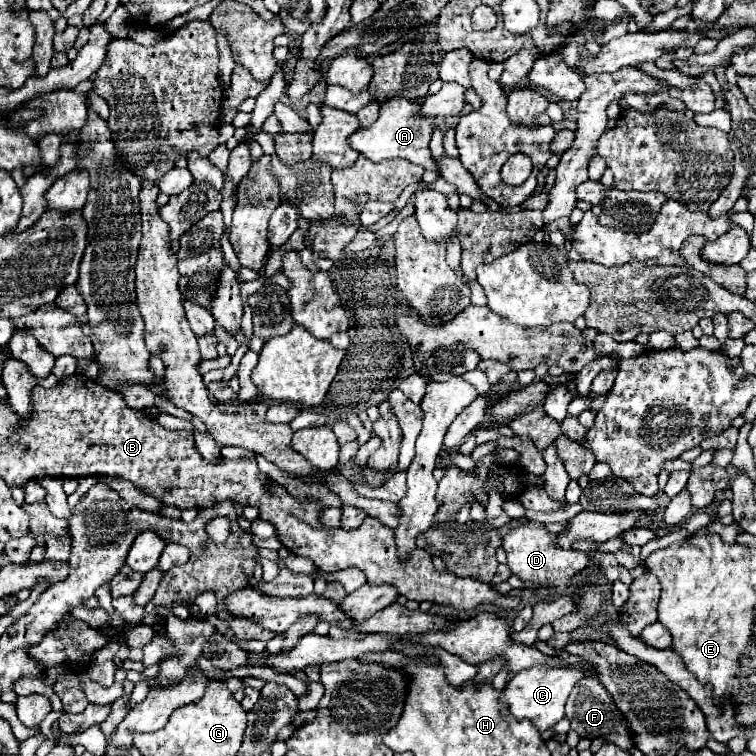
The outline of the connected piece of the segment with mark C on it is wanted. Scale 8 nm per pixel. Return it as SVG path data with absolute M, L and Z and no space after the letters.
M533 666L533 668L527 668L527 670L515 674L511 680L507 680L507 684L501 692L501 702L507 704L507 710L513 718L517 718L517 720L529 718L541 732L545 732L563 718L565 700L579 678L581 678L581 672L575 668Z

